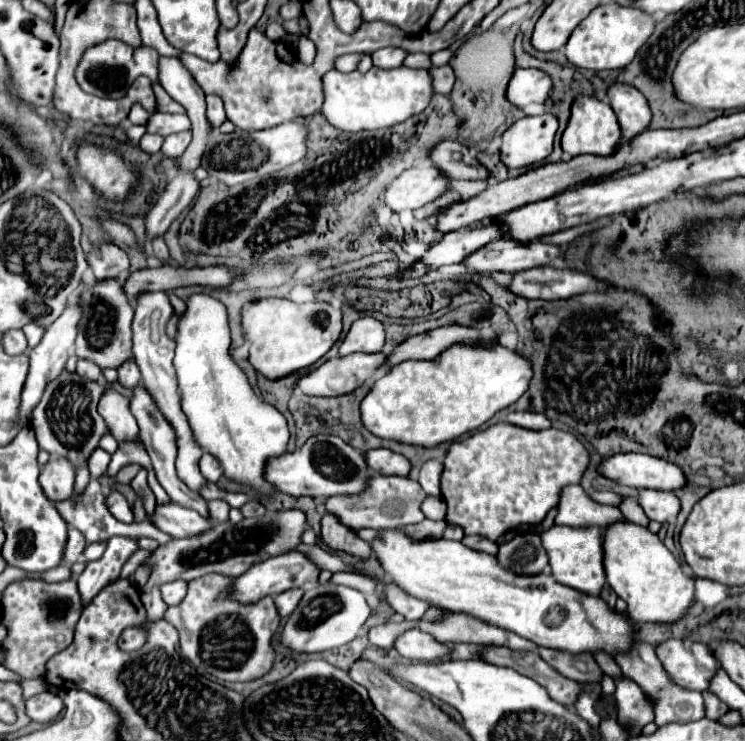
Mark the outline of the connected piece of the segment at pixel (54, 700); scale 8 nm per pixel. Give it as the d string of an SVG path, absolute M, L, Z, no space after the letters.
M40 692L40 694L26 700L26 714L34 722L40 722L40 724L54 722L62 708L64 708L62 698L52 692Z

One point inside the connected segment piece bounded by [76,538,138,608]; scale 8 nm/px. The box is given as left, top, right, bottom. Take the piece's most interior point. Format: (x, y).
(97, 574)

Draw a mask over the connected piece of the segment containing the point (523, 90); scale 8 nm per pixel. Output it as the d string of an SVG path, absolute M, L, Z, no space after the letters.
M518 68L508 84L508 100L516 106L526 104L544 104L548 100L548 94L552 90L552 78L548 72L538 68L522 70Z

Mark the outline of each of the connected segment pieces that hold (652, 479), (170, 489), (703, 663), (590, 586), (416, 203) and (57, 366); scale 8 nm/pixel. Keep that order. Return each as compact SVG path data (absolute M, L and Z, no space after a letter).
M612 454L602 458L598 464L598 474L614 480L620 486L630 486L636 490L676 490L684 486L684 474L676 464L648 456L648 454Z
M136 390L134 396L130 398L130 410L134 414L134 418L138 420L138 428L140 428L140 438L150 454L150 460L152 460L152 466L154 466L154 472L156 472L156 478L158 482L162 484L162 488L166 490L166 494L170 496L170 500L182 504L182 506L188 506L192 510L196 510L200 516L204 516L206 520L210 520L210 514L208 514L208 502L192 492L184 482L180 482L180 478L176 476L176 470L174 470L174 460L176 460L176 436L172 432L172 426L164 420L162 412L156 408L152 396L148 396L148 392L144 390Z
M666 640L656 650L666 672L672 680L688 690L704 692L710 686L710 680L720 670L710 646L692 640Z
M552 526L550 530L542 532L544 548L550 558L550 568L552 576L560 580L562 584L568 584L570 588L580 588L580 592L588 592L598 596L604 582L606 582L606 572L604 572L604 528L602 526L586 526L586 528L572 528L572 526Z
M410 168L402 176L398 176L386 192L386 206L394 212L416 210L436 198L440 198L450 186L450 178L446 178L438 168Z
M74 300L64 314L44 332L42 342L30 352L30 374L28 374L28 382L24 384L24 392L22 392L22 406L20 406L20 422L22 426L28 426L28 416L32 412L32 408L36 406L36 400L40 400L42 392L44 392L44 384L48 384L48 380L54 380L66 366L66 360L74 354L74 338L78 332L78 322L82 318L82 308L78 304L78 300Z

